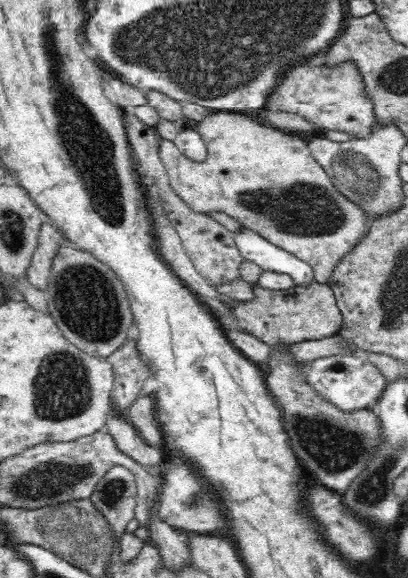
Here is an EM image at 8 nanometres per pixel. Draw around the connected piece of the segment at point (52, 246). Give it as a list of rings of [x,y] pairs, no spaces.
[[[46,222],[41,224],[38,245],[32,254],[26,276],[36,288],[44,290],[48,287],[52,263],[58,249],[64,244],[64,236]]]

